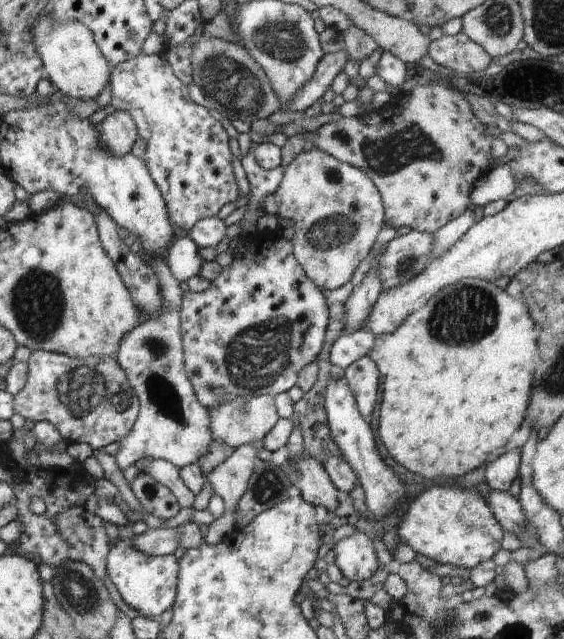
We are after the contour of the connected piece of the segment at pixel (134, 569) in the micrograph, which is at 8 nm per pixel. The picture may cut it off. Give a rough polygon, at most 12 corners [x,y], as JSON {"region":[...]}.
{"region":[[132,525],[109,544],[107,575],[139,617],[176,602],[178,558],[132,548]]}

